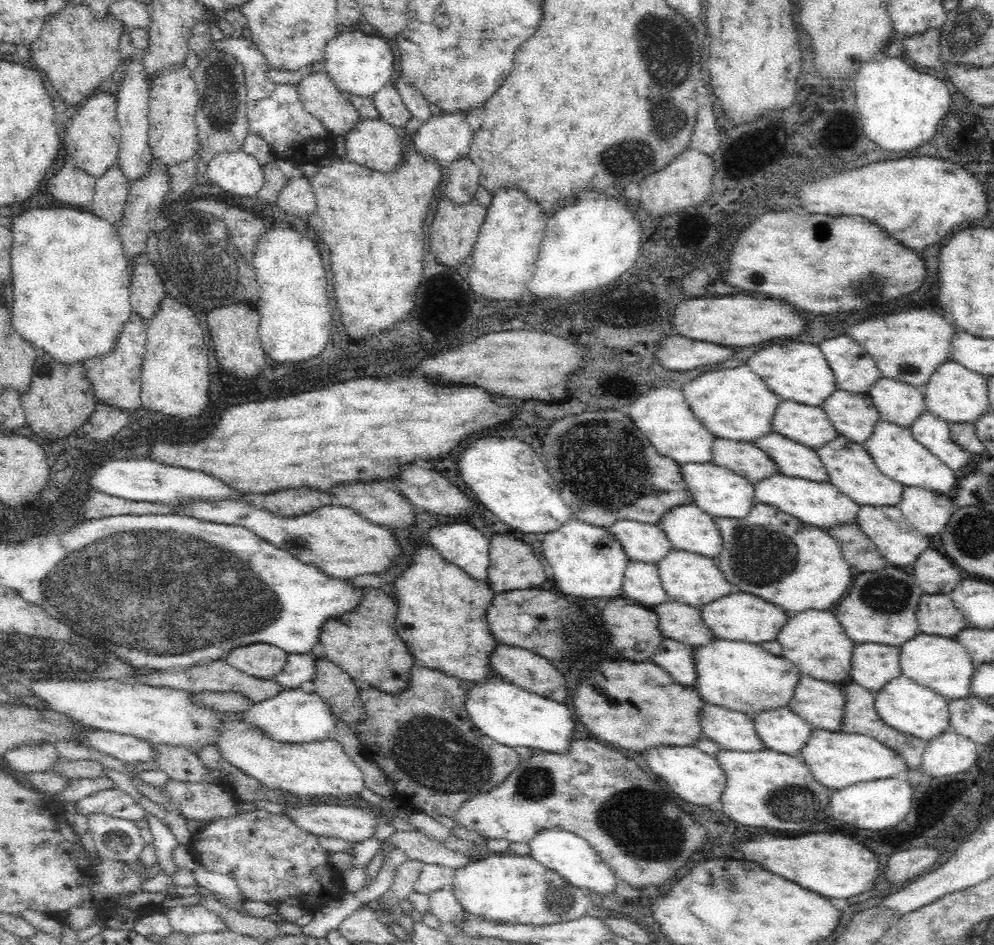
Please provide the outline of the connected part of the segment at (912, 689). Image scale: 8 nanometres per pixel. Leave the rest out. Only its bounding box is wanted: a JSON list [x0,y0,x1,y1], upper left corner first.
[874,674,950,740]

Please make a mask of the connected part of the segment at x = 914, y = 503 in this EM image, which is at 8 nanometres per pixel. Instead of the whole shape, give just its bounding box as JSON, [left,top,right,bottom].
[897,487,954,536]

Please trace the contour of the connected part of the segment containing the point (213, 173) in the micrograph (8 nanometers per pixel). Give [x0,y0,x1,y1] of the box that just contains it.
[207,148,264,198]

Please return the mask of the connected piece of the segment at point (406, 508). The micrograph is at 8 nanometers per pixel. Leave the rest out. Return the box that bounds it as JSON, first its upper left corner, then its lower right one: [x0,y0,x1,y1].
[328,482,415,528]

